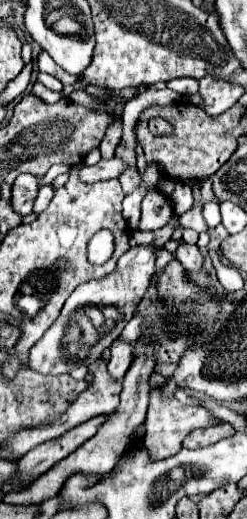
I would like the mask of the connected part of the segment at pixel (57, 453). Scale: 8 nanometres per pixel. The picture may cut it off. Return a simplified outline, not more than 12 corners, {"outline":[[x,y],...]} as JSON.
{"outline":[[95,416],[47,440],[17,462],[21,482],[45,474],[83,442],[107,416]]}

